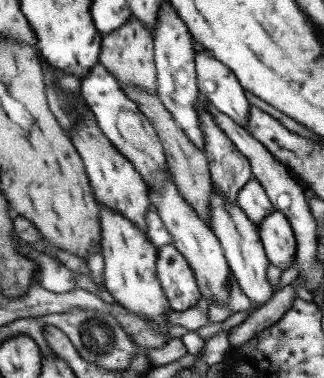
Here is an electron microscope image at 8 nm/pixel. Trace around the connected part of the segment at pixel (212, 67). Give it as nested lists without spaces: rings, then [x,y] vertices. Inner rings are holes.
[[[205,50],[194,52],[194,68],[198,94],[245,129],[248,102],[231,70]]]

